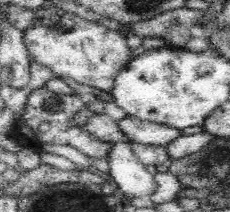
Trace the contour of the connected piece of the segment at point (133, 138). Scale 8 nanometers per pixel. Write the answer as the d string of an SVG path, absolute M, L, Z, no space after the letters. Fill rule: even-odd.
M129 116L118 120L118 127L130 143L168 146L172 140L180 136L180 129L172 129L168 125L158 125Z

